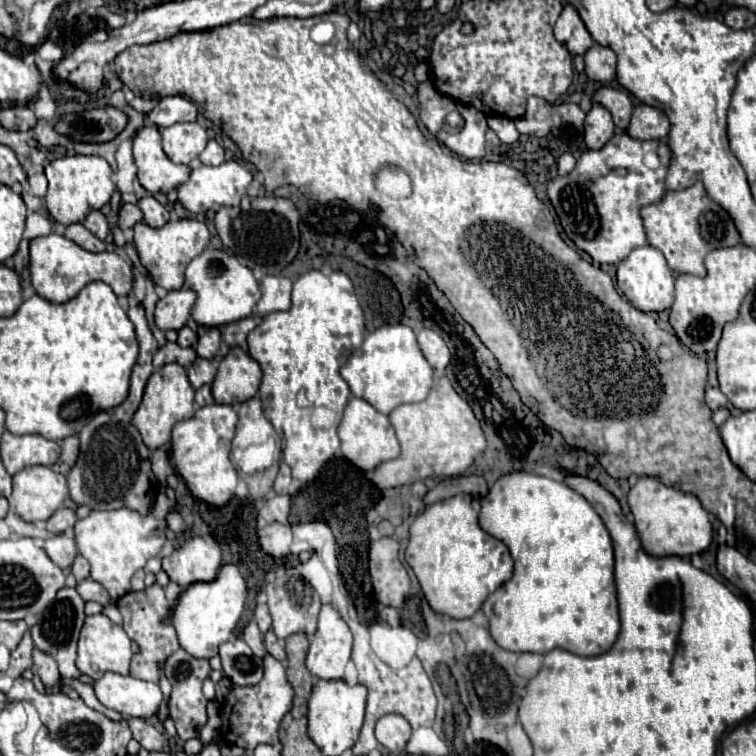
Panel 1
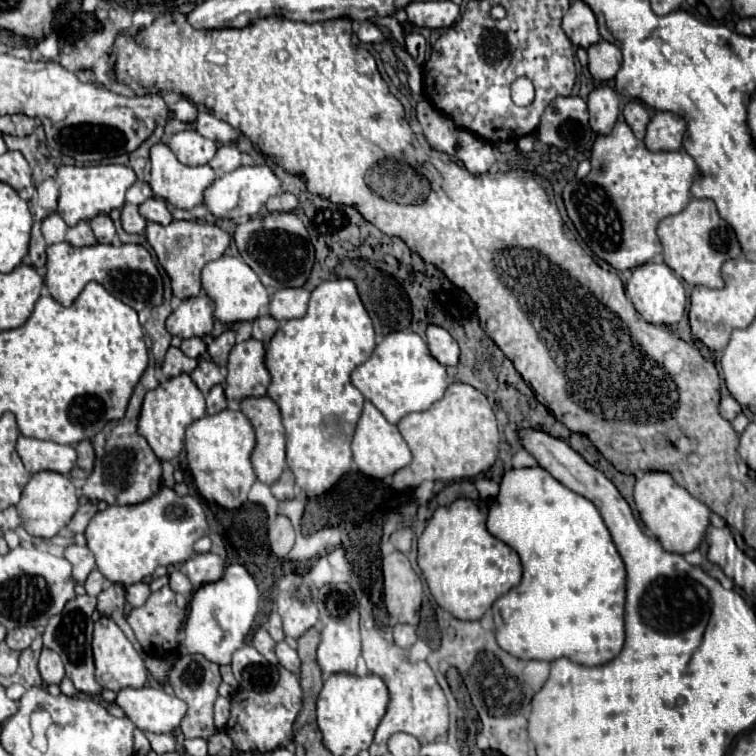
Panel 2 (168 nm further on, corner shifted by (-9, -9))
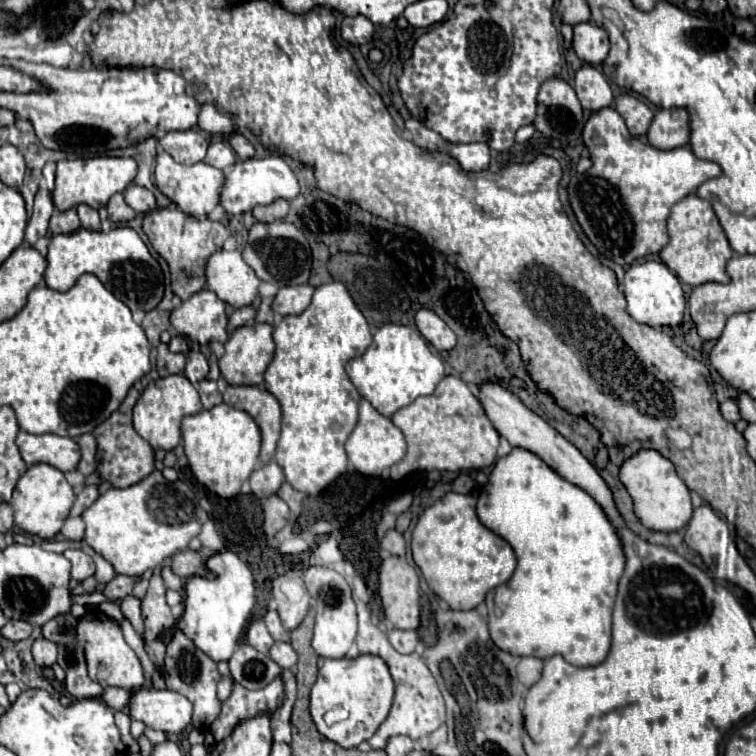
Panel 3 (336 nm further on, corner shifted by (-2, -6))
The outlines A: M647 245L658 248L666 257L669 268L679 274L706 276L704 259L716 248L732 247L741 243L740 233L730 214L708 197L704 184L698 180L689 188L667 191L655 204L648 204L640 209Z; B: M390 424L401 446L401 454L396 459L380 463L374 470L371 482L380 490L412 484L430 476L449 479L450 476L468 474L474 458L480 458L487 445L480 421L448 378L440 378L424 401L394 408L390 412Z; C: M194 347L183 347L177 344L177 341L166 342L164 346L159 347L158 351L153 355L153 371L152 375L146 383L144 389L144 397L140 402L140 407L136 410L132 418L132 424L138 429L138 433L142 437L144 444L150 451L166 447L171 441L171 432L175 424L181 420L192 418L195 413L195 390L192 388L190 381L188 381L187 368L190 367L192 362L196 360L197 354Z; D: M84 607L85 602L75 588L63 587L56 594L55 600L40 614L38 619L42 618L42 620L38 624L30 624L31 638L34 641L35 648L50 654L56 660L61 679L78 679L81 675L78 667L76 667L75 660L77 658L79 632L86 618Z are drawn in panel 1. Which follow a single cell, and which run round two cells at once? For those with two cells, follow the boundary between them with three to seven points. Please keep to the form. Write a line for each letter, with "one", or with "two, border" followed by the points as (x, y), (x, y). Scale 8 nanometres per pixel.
A: one
B: one
C: two, border (186, 369), (179, 363), (173, 362), (166, 363), (155, 370)
D: one

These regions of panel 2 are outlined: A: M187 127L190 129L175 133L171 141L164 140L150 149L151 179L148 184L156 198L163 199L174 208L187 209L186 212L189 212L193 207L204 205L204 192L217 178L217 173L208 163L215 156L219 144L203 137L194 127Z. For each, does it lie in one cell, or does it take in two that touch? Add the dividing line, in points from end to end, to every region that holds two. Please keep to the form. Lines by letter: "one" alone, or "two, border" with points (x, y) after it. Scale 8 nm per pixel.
A: two, border (167, 141), (168, 148), (181, 162), (190, 165), (207, 164)

